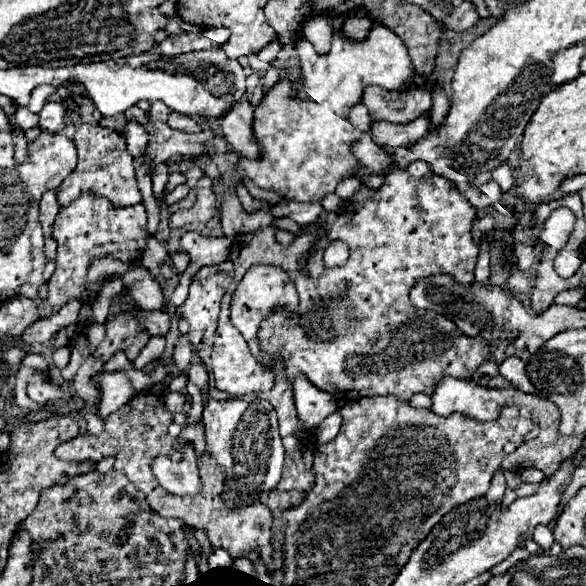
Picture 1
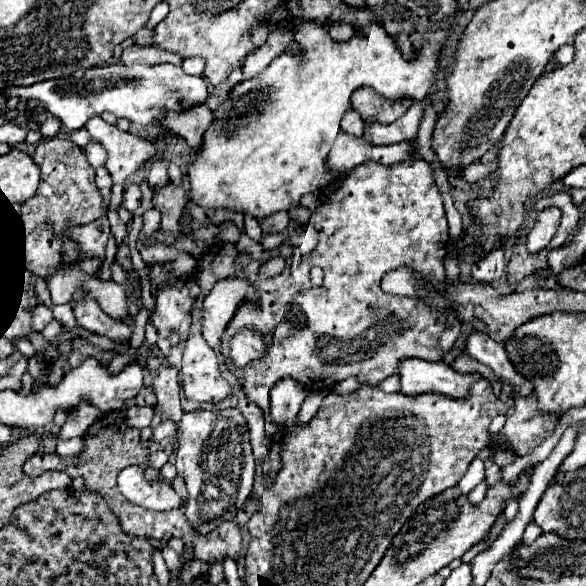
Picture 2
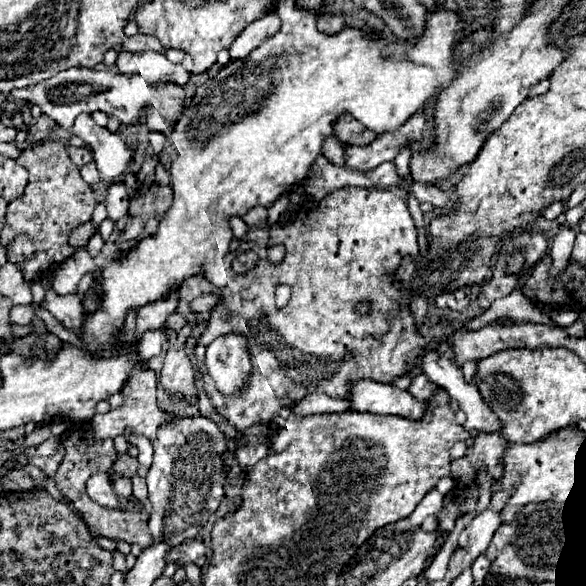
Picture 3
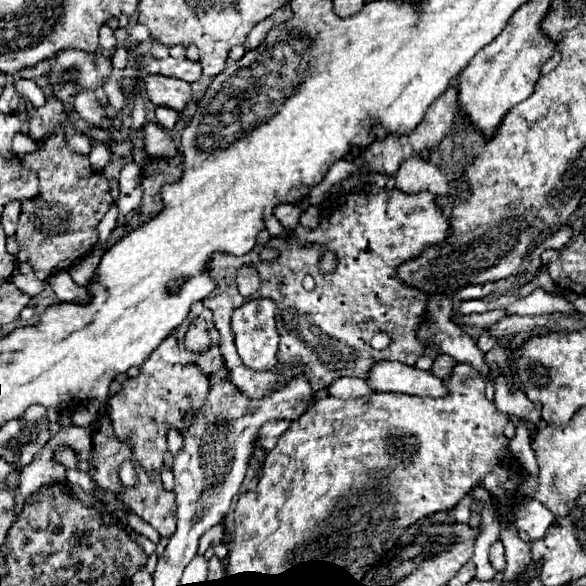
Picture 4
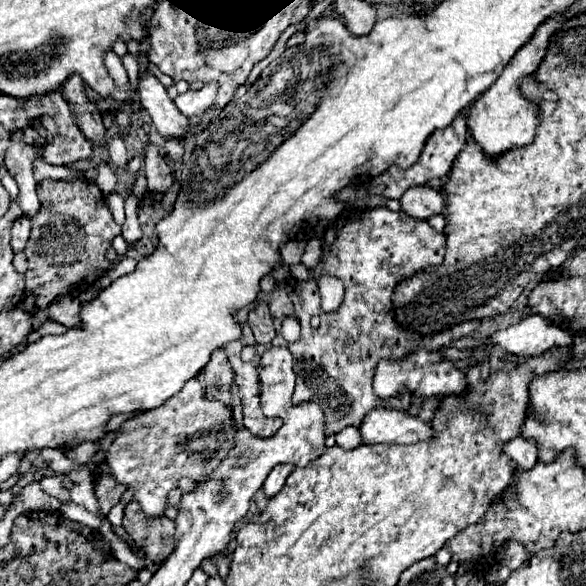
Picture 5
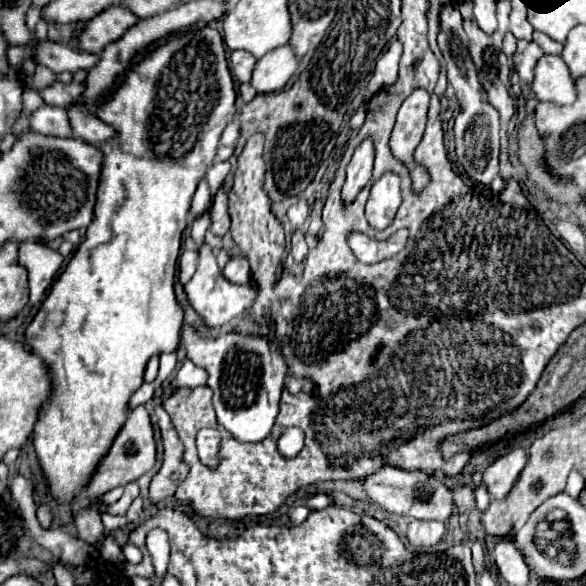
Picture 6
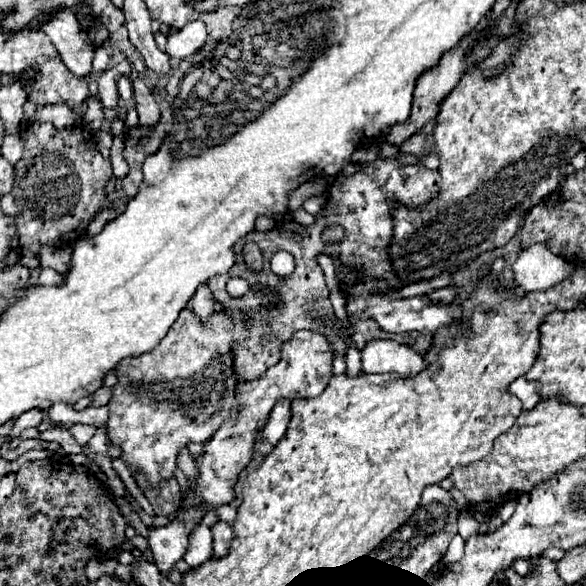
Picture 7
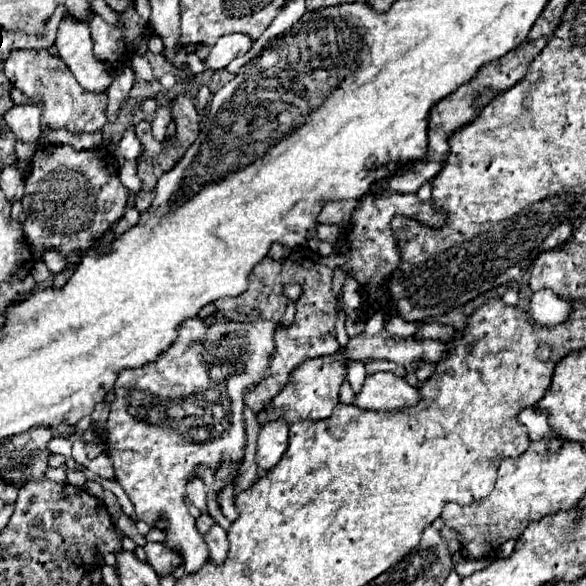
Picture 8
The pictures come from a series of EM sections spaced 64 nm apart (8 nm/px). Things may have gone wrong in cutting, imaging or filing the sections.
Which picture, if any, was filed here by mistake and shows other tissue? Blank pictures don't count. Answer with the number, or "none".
6

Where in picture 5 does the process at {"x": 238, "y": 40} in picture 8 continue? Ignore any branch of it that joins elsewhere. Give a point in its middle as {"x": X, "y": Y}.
{"x": 194, "y": 102}

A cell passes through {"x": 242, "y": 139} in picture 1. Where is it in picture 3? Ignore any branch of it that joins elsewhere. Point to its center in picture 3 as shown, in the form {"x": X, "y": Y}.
{"x": 167, "y": 100}

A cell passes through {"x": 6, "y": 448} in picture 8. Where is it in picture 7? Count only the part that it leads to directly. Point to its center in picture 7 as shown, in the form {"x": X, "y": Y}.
{"x": 32, "y": 418}

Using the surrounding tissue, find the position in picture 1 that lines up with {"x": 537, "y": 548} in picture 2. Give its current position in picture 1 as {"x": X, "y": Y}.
{"x": 559, "y": 566}

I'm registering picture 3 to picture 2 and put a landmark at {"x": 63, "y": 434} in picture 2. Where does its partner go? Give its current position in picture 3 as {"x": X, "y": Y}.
{"x": 37, "y": 435}

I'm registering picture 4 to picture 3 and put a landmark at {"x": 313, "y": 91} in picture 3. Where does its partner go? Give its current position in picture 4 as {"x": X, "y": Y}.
{"x": 332, "y": 82}

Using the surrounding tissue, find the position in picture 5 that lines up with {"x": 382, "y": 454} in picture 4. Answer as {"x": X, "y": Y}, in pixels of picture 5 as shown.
{"x": 379, "y": 505}

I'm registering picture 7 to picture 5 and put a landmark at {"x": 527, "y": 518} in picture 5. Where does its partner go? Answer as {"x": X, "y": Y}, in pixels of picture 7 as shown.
{"x": 531, "y": 454}

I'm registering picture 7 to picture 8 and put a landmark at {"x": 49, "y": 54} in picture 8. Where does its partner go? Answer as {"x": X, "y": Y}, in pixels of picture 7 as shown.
{"x": 29, "y": 29}

